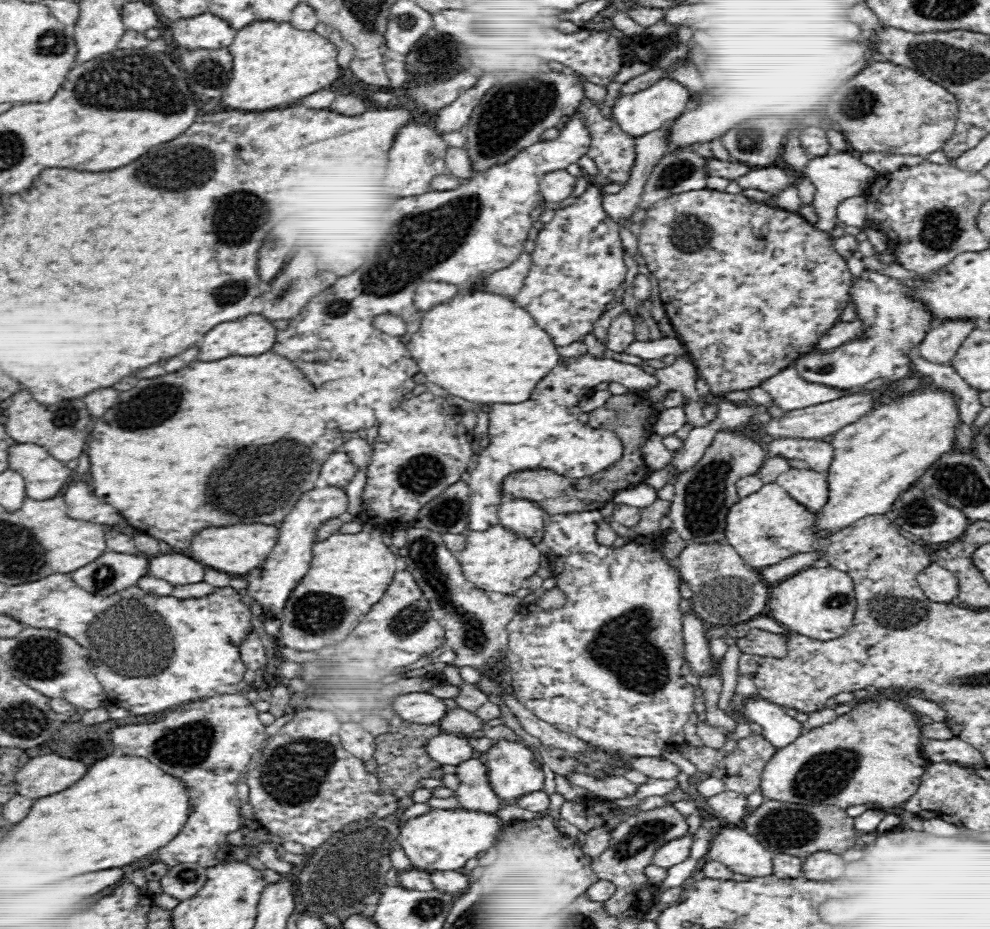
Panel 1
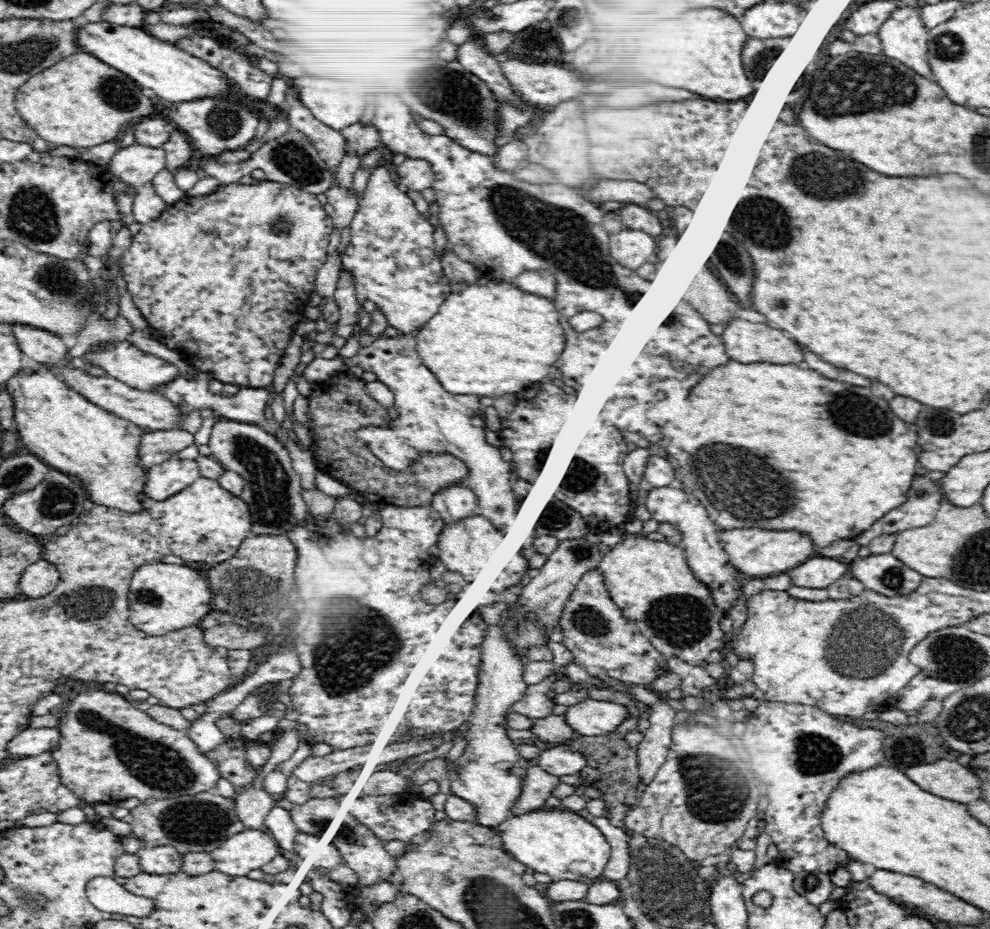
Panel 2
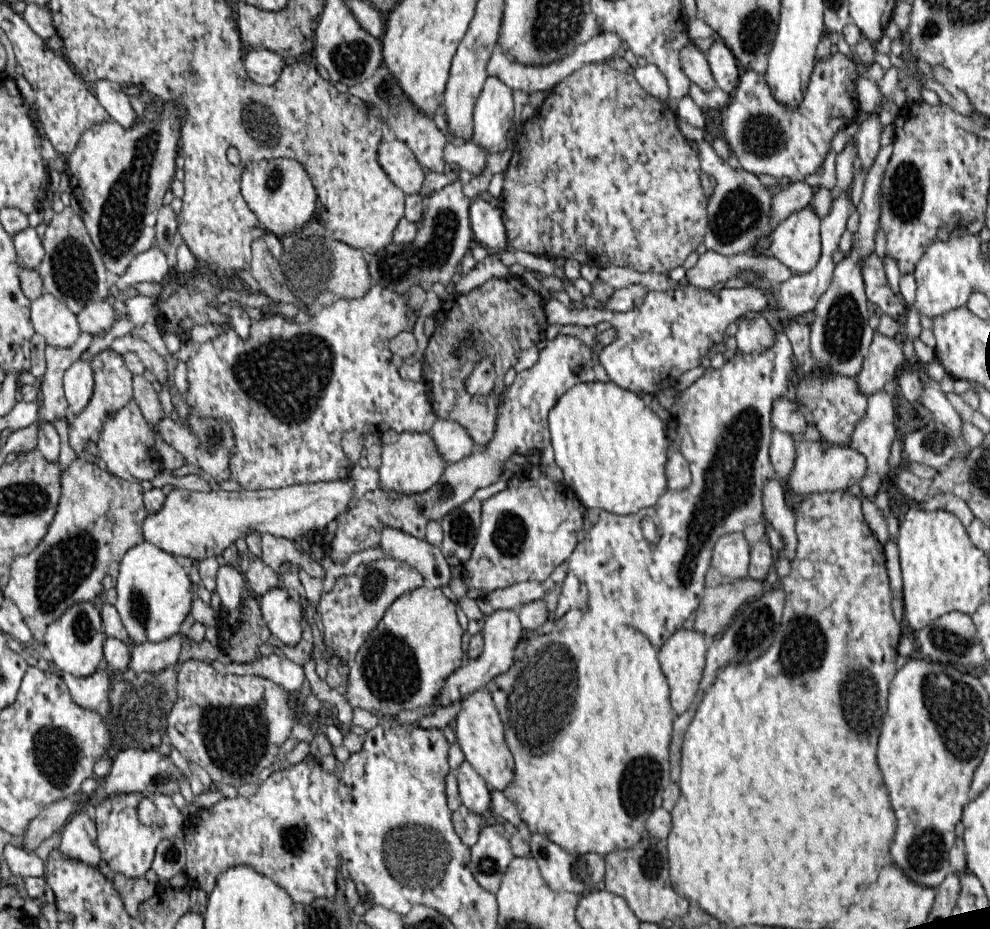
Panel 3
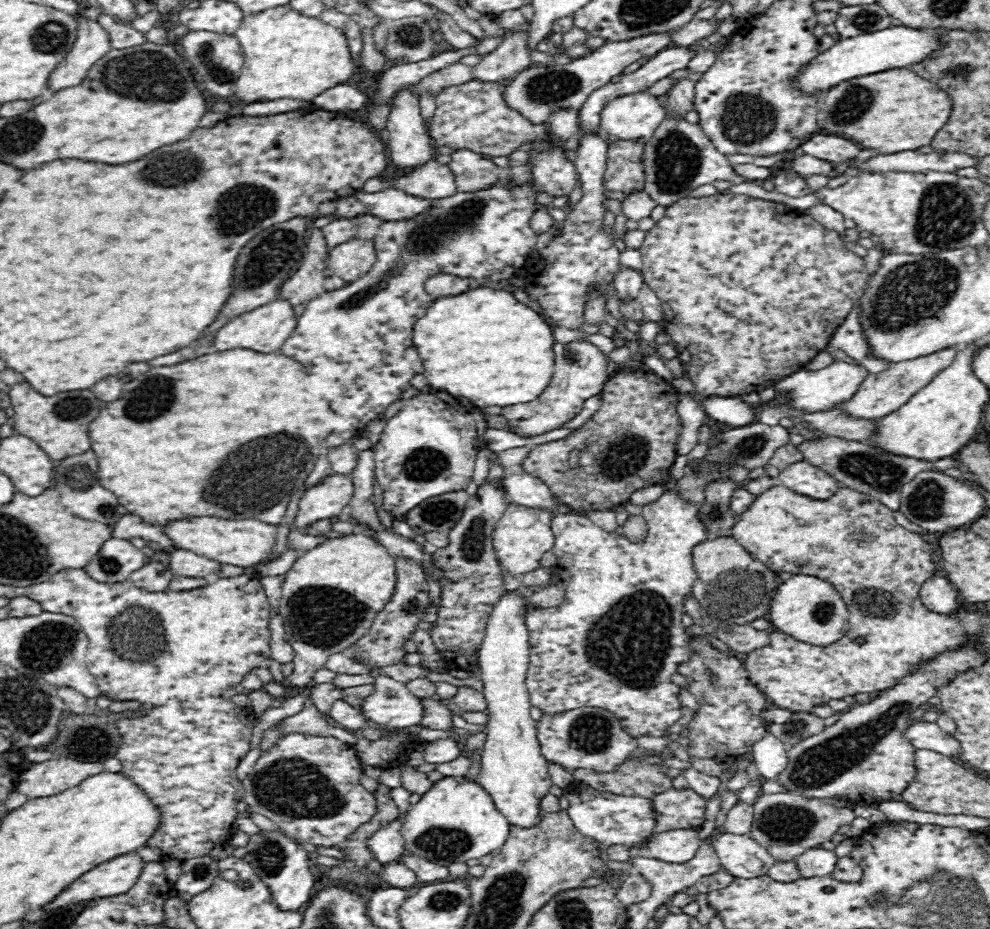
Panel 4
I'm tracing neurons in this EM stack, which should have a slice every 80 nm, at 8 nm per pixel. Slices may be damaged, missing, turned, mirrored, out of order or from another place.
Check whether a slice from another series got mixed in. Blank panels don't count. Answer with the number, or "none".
none

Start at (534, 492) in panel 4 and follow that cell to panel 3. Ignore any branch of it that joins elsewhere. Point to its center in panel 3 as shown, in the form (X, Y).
(454, 444)

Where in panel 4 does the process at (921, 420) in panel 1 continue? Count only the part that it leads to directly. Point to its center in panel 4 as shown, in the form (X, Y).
(938, 423)

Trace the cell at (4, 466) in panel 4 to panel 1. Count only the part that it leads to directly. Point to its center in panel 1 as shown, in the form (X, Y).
(45, 478)

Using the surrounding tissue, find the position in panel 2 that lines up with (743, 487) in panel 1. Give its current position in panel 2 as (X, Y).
(234, 480)

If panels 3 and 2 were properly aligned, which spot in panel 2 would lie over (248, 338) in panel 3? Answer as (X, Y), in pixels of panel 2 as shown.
(307, 669)

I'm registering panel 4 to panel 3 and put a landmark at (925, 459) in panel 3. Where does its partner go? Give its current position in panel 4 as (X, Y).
(394, 46)

